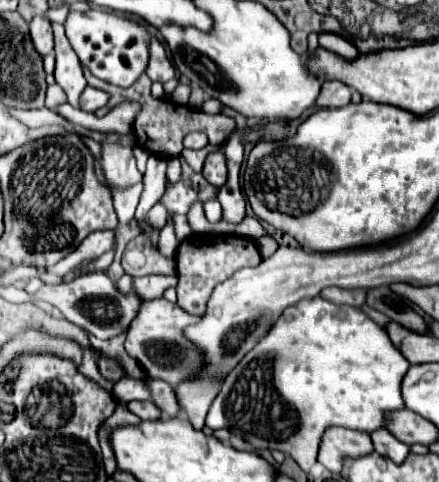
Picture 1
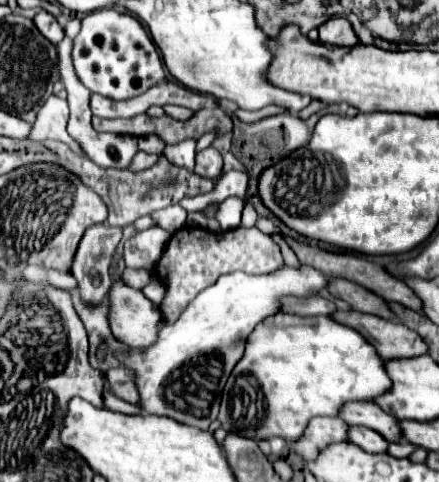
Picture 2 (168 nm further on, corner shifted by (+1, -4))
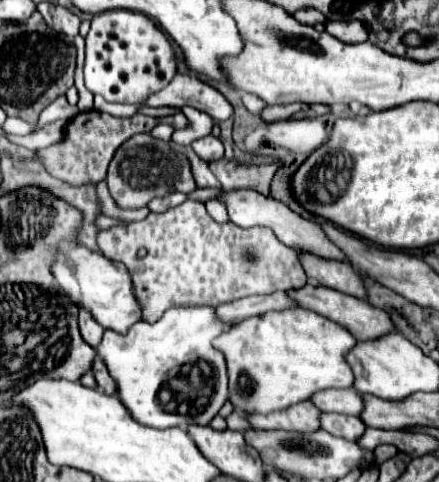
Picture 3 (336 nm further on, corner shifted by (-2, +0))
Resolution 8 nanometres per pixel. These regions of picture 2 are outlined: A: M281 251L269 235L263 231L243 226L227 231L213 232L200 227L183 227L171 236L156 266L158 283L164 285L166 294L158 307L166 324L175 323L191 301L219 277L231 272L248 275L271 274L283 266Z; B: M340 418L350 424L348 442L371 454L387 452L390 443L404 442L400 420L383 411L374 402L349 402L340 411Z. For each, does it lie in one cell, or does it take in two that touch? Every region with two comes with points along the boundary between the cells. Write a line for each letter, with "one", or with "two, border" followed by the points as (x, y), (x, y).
A: one
B: two, border (350, 426), (364, 425), (373, 428), (389, 443)

